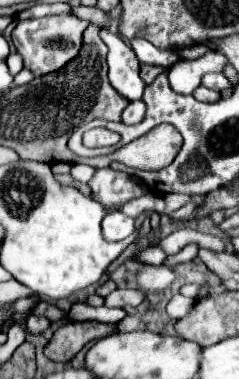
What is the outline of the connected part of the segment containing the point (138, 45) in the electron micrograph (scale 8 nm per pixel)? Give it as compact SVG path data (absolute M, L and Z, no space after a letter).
M132 39L130 43L132 43L132 49L134 49L134 53L136 53L136 57L138 57L140 63L172 67L178 61L178 55L172 55L172 51L162 51L158 47L154 47L146 39Z

